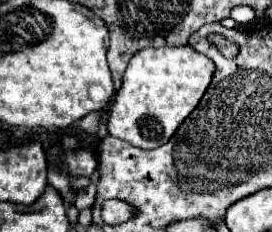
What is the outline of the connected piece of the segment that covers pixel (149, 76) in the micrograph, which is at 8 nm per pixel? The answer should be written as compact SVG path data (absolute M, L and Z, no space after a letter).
M192 46L144 48L130 60L124 72L122 88L110 106L108 132L144 150L166 144L188 114L198 106L200 98L210 86L212 74L212 60L198 54Z

